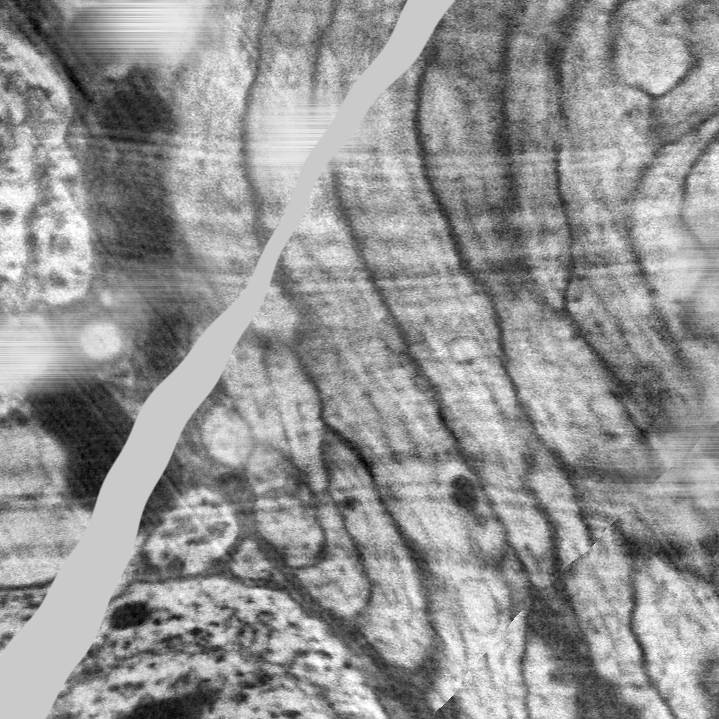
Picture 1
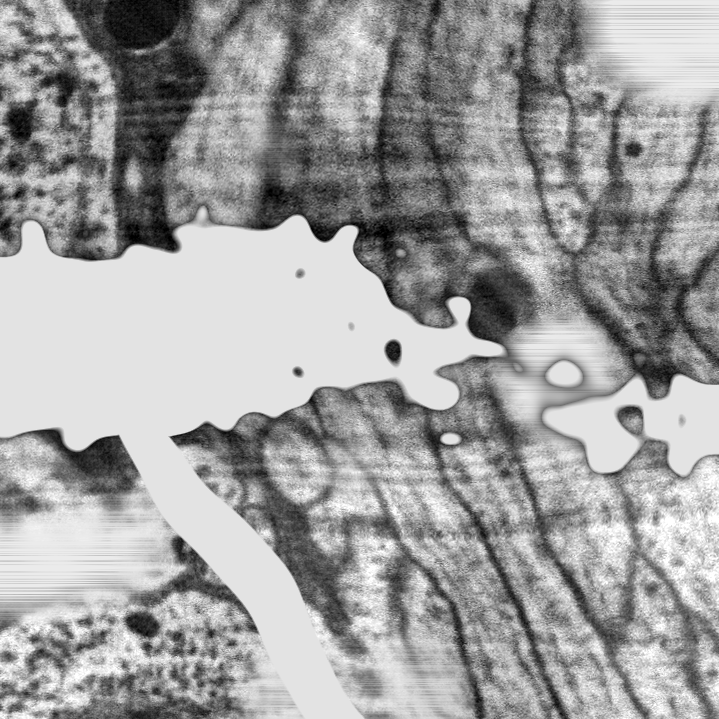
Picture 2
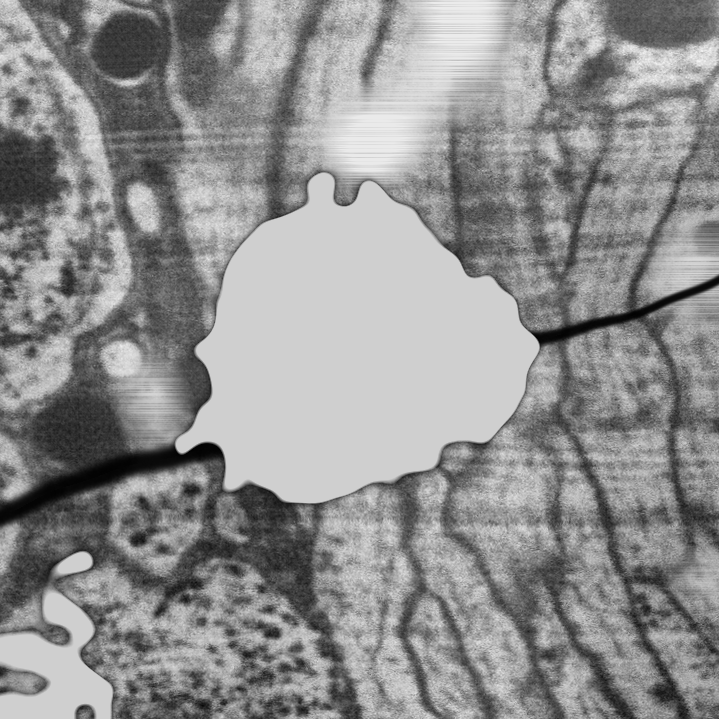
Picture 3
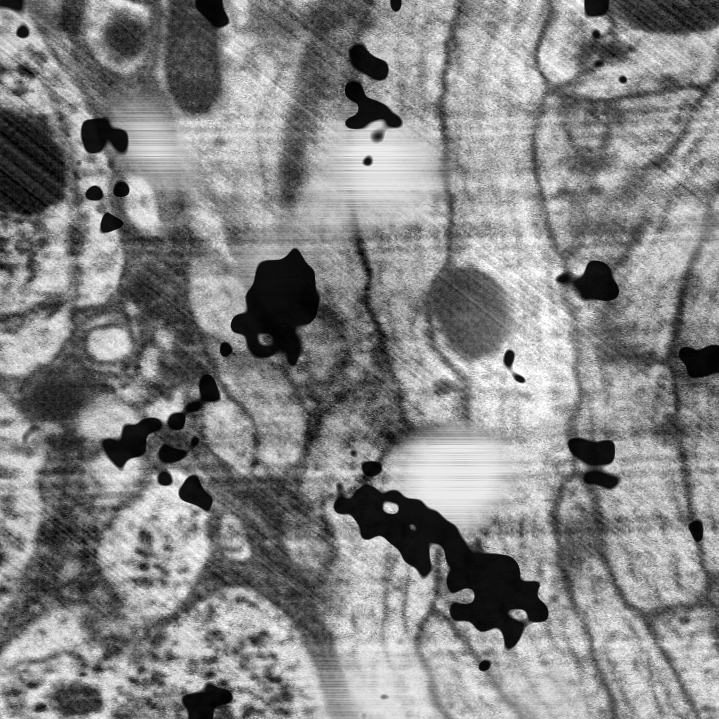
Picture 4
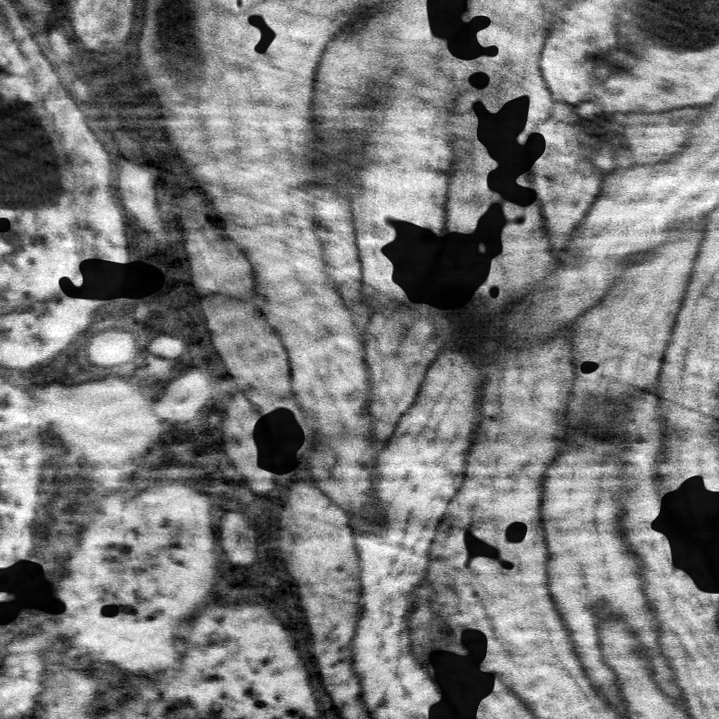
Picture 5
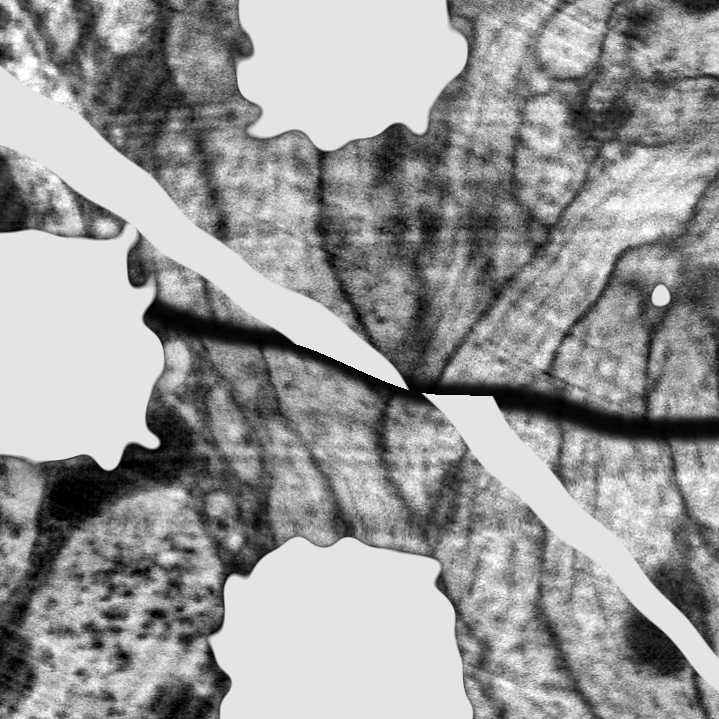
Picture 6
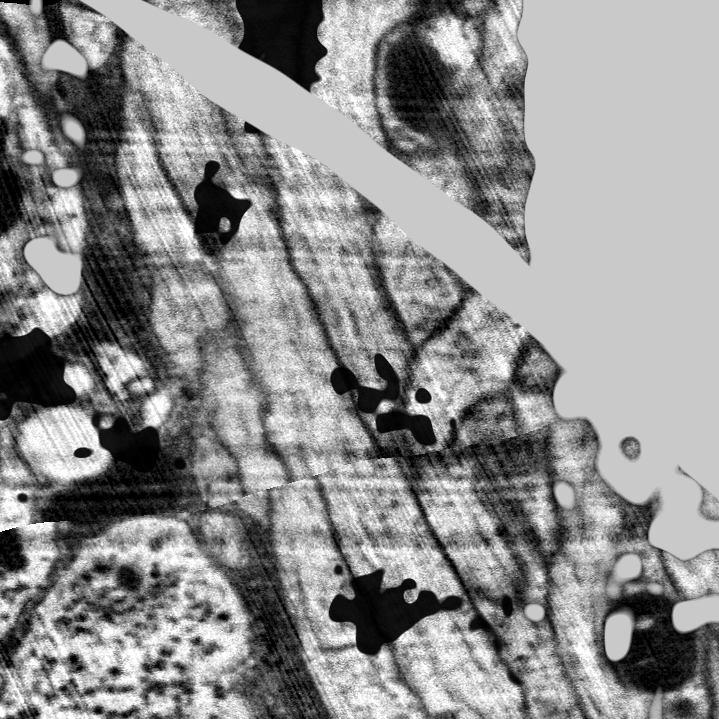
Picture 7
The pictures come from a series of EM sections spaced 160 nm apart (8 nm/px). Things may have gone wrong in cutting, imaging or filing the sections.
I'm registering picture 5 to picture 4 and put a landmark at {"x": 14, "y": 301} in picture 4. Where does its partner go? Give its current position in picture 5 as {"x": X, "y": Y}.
{"x": 23, "y": 302}

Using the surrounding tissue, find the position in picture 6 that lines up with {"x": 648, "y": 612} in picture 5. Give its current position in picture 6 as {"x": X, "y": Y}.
{"x": 666, "y": 585}

